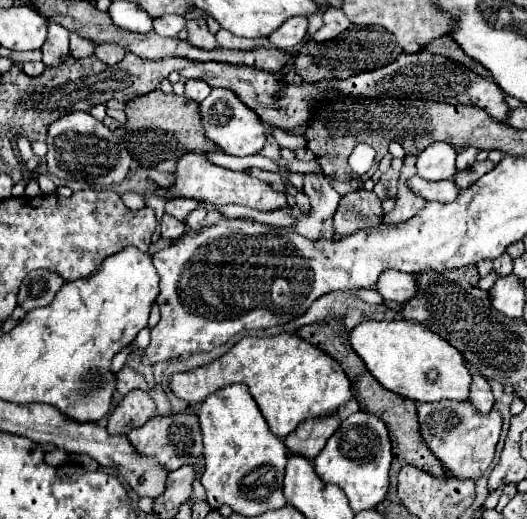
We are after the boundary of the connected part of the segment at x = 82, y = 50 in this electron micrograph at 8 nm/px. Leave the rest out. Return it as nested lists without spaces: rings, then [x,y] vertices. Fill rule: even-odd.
[[[70,34],[69,36],[69,55],[74,58],[88,58],[94,54],[96,44],[92,40],[80,38],[78,34]]]

